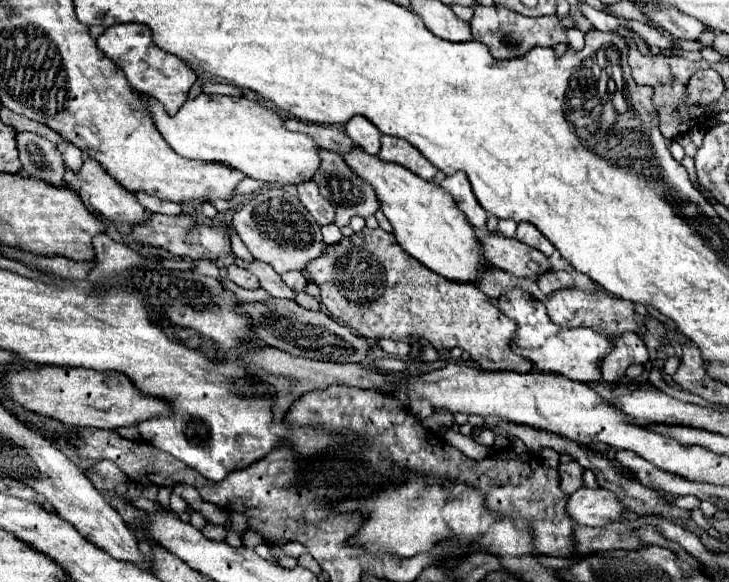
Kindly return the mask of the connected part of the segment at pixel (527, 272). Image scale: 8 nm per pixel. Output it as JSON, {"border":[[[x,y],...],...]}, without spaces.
{"border":[[[489,234],[481,238],[481,244],[485,244],[483,252],[491,266],[501,268],[517,278],[537,280],[541,274],[551,270],[549,260],[541,252],[519,240],[505,238],[503,234]]]}

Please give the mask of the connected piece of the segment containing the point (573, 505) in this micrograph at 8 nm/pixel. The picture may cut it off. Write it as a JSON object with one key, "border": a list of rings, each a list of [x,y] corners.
{"border":[[[579,488],[567,500],[571,518],[581,526],[605,526],[621,520],[625,506],[611,490],[603,488]]]}

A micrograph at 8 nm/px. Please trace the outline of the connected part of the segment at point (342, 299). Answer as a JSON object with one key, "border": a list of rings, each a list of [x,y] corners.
{"border":[[[363,228],[359,234],[351,238],[343,238],[335,246],[327,246],[327,250],[307,264],[309,278],[321,288],[321,304],[331,312],[337,322],[343,322],[357,330],[361,336],[375,338],[391,338],[403,340],[411,344],[411,336],[419,334],[427,338],[435,350],[443,348],[461,348],[469,352],[473,362],[479,362],[483,370],[513,370],[513,372],[531,372],[533,364],[511,350],[511,338],[517,330],[517,324],[507,318],[475,284],[455,284],[447,278],[425,268],[419,260],[409,256],[395,240],[393,234],[377,228]]]}

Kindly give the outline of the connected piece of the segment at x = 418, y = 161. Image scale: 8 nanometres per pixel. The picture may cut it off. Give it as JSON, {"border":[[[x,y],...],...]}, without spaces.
{"border":[[[383,136],[381,150],[377,156],[385,162],[395,162],[409,168],[423,180],[433,180],[433,176],[437,174],[437,168],[421,152],[417,152],[417,148],[413,148],[407,140],[401,140],[401,138]]]}

